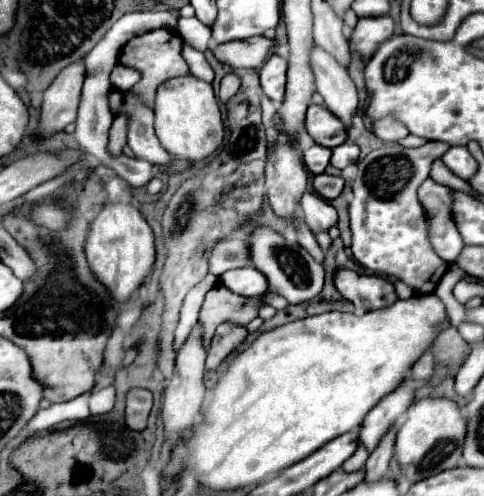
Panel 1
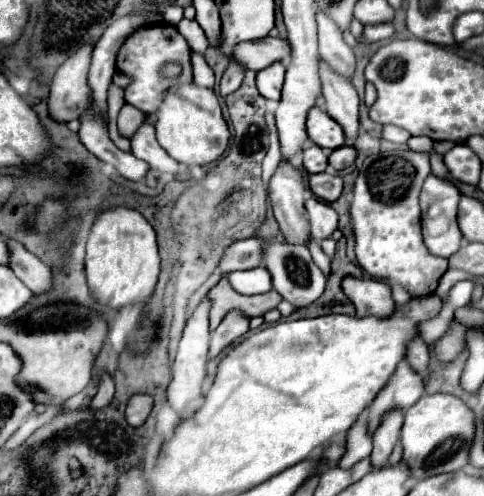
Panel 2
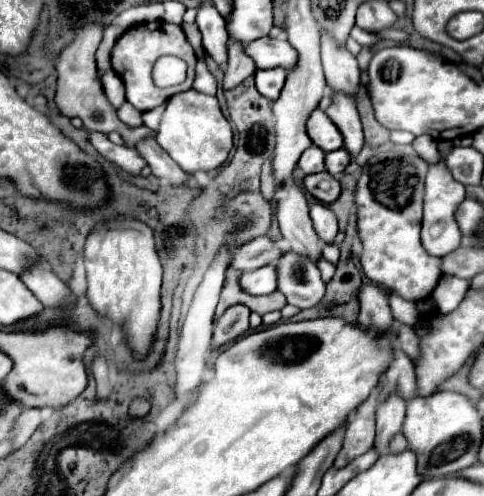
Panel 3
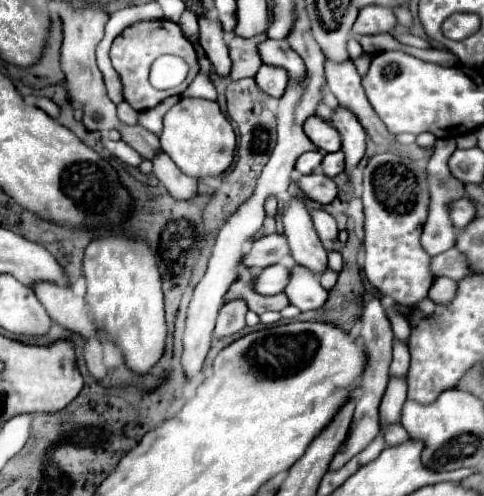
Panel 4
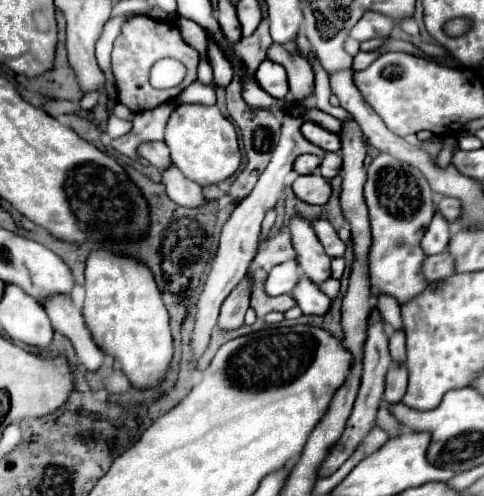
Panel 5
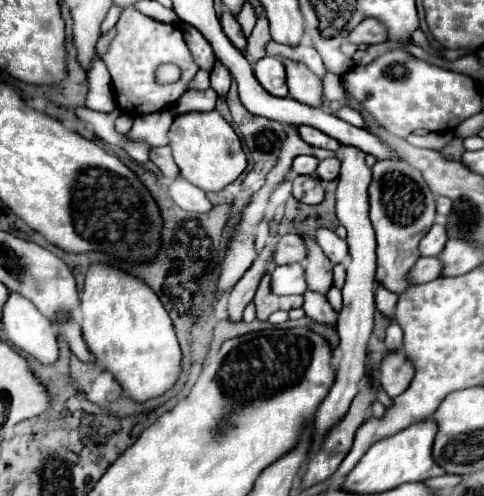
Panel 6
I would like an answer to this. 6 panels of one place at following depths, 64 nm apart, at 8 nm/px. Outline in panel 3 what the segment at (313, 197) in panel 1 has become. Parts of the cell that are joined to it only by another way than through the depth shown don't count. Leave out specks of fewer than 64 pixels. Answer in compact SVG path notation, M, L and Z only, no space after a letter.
M314 202L314 204L310 204L310 218L314 222L314 230L316 230L318 238L326 244L332 244L338 234L338 222L336 222L334 212L328 206Z

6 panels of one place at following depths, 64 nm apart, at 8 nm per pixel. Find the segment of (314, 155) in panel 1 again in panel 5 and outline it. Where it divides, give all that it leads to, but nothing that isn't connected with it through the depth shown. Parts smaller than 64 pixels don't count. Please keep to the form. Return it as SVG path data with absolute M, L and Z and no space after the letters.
M302 154L300 158L296 158L296 162L294 162L294 170L298 172L298 174L314 174L316 172L316 168L320 166L320 158L318 156L314 156L314 154Z

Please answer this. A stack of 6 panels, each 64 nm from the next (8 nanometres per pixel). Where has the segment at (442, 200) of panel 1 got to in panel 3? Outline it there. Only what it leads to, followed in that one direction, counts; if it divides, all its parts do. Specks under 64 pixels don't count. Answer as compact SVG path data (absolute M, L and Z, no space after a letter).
M446 154L436 164L428 166L426 174L426 194L424 194L424 222L422 222L422 246L432 256L446 256L462 244L462 232L454 220L454 212L458 204L466 198L466 190L460 182L456 182L446 168Z

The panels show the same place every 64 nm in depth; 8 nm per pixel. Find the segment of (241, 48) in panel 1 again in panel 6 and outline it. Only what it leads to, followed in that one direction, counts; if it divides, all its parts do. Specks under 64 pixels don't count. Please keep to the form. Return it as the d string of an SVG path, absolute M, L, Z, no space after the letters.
M284 60L284 66L288 74L290 98L308 106L322 106L322 80L300 62Z

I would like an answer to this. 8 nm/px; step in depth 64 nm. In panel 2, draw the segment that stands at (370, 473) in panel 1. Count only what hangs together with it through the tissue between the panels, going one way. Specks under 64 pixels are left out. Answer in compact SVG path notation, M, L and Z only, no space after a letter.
M388 410L382 416L382 422L378 424L376 432L372 434L374 440L374 450L370 454L372 458L372 466L380 468L388 462L388 456L394 448L394 444L400 440L400 428L402 428L402 420L404 420L404 410Z

